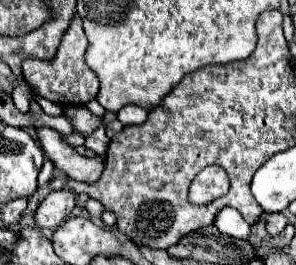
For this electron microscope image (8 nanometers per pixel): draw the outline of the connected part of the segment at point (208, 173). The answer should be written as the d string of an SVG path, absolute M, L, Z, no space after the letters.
M210 165L198 173L198 177L190 185L190 201L192 203L210 203L218 199L222 193L226 193L230 187L226 171L218 165Z

